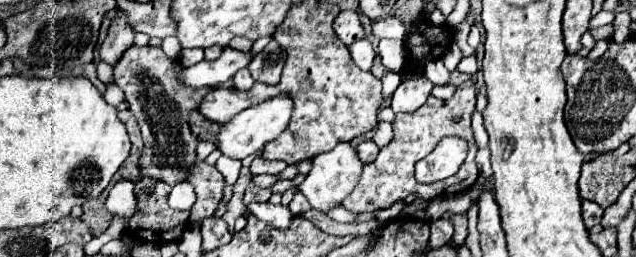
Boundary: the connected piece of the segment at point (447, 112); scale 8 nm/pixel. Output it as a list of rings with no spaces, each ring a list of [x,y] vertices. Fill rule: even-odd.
[[[460,86],[452,98],[448,100],[438,100],[430,96],[426,104],[412,114],[406,116],[396,116],[394,120],[394,140],[380,150],[378,158],[374,164],[364,164],[362,180],[358,188],[346,198],[346,204],[342,204],[350,212],[376,212],[380,208],[390,208],[394,202],[404,200],[410,194],[416,194],[418,198],[430,200],[436,196],[444,194],[456,194],[462,190],[468,190],[476,178],[478,178],[478,168],[476,168],[476,152],[478,146],[474,142],[474,132],[472,132],[472,120],[470,114],[476,108],[476,90],[474,86]],[[458,118],[458,120],[456,120]],[[444,136],[462,136],[468,140],[470,152],[466,158],[466,164],[456,172],[456,176],[450,176],[450,180],[442,180],[438,184],[420,184],[414,178],[414,164],[422,158],[426,158],[434,148],[436,142],[440,142]]]

